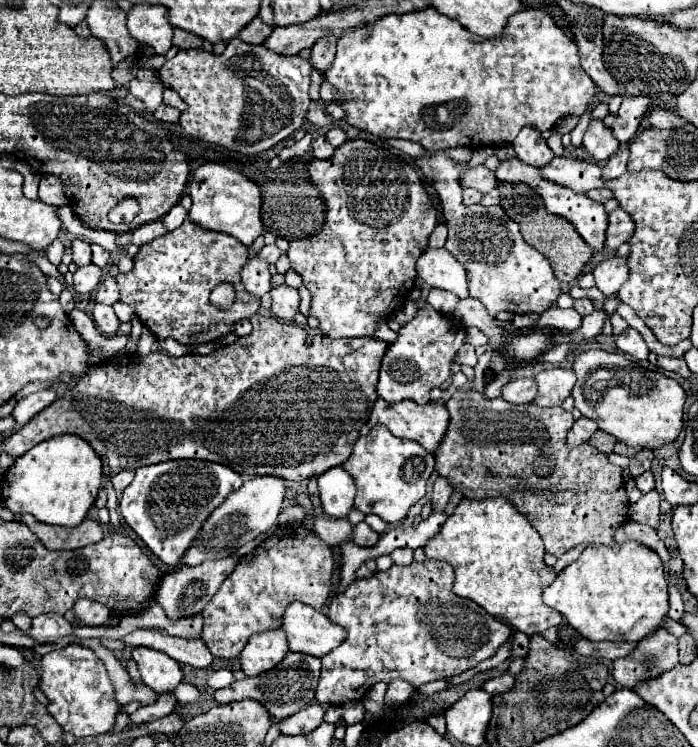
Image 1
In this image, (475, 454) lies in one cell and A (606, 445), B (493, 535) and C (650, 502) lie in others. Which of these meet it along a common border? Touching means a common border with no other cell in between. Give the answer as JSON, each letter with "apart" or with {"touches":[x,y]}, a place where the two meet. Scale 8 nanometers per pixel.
{"A":{"touches":[597,449]},"B":{"touches":[517,510]},"C":{"touches":[628,512]}}

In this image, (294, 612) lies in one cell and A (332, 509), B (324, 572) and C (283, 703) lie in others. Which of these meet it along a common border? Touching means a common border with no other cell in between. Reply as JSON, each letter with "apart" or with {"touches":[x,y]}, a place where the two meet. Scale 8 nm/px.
{"A":"apart","B":{"touches":[294,602]},"C":{"touches":[305,654]}}

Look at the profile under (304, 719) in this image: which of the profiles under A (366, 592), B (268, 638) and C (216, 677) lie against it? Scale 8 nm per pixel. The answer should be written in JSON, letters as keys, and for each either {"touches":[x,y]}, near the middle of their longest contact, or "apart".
{"A":{"touches":[320,703]},"B":"apart","C":"apart"}

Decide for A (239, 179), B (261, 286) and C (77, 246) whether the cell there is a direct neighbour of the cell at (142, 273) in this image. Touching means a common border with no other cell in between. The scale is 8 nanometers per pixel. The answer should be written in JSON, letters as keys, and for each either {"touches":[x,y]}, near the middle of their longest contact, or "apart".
{"A":{"touches":[218,231]},"B":{"touches":[243,284]},"C":"apart"}

